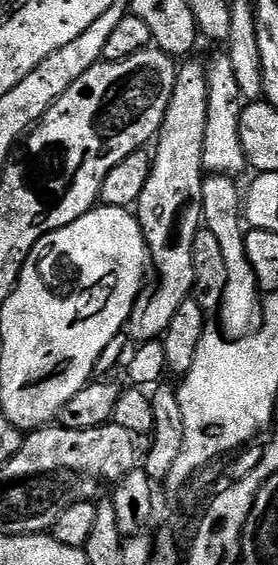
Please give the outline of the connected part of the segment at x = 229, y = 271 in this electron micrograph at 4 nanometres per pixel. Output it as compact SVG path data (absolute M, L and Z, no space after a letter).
M207 175L202 182L202 219L204 227L216 234L220 251L224 254L226 281L222 290L222 300L216 315L222 319L221 331L227 337L237 338L247 335L260 312L260 289L256 274L248 262L246 237L244 235L244 196L228 176Z

